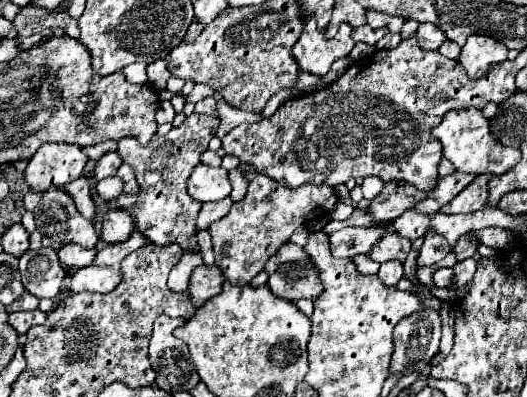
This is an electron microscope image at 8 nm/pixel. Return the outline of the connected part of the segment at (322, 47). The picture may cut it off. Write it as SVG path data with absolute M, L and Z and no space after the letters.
M307 20L297 44L293 46L293 58L301 70L323 76L337 58L347 56L355 46L351 30L349 24L343 24L335 38L327 38L325 32L317 28L315 20Z

